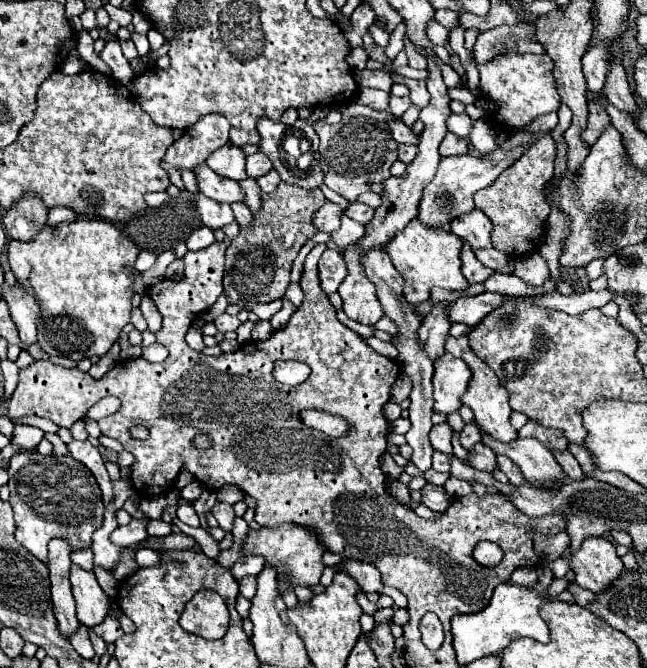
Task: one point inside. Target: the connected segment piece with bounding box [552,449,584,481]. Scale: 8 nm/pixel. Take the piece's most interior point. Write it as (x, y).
(567, 462)

